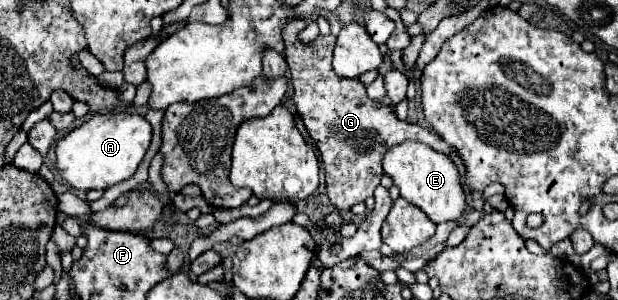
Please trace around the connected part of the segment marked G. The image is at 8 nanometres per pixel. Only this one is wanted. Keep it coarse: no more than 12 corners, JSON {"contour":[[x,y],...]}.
{"contour":[[284,30],[296,110],[338,210],[374,194],[406,140],[458,156],[332,68],[336,36]]}

